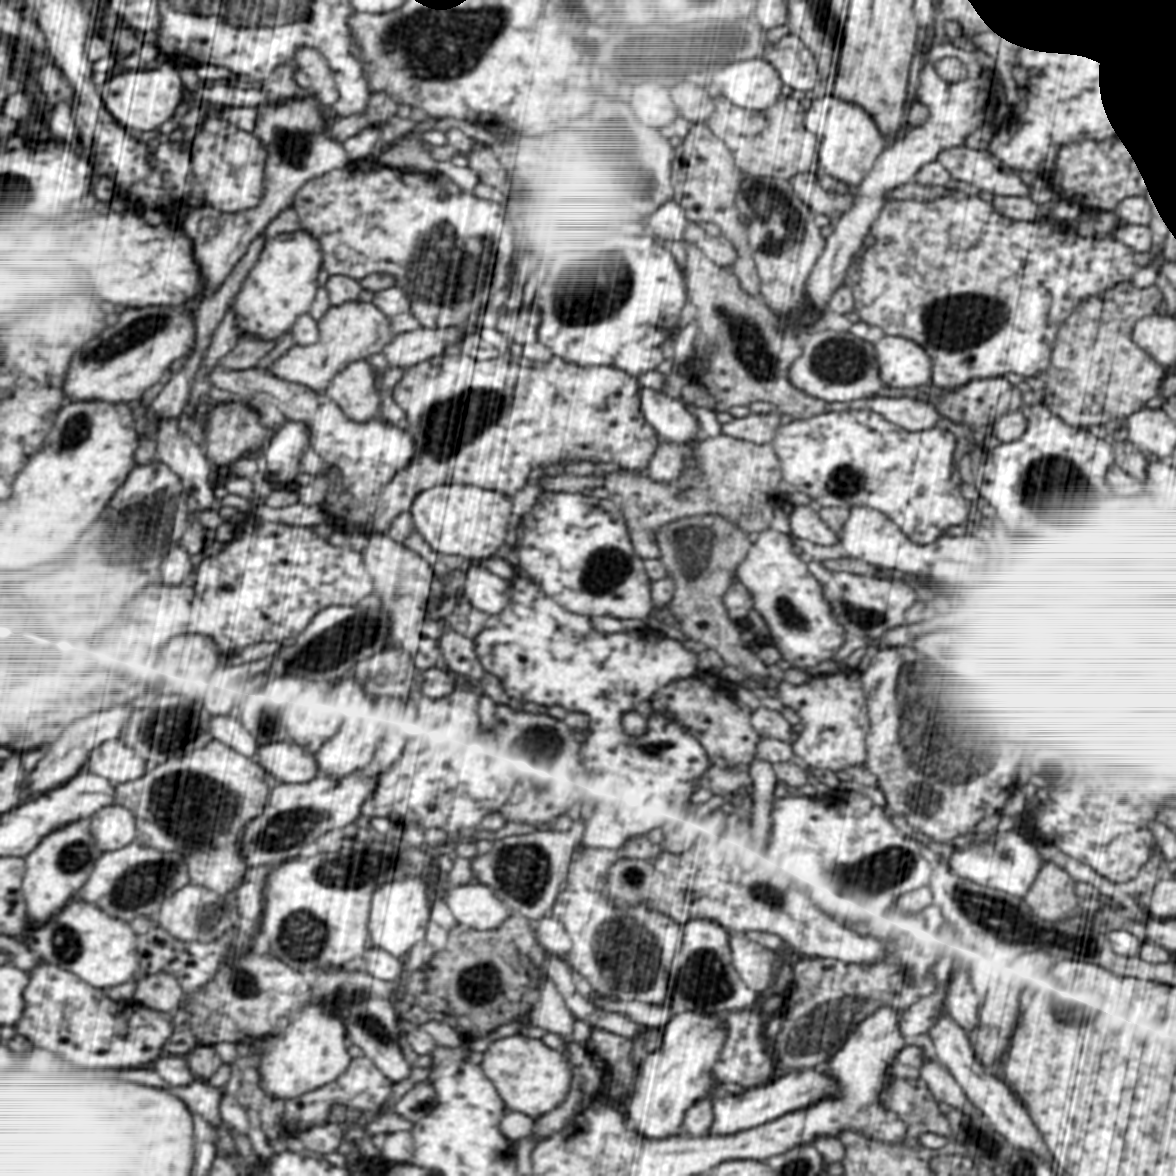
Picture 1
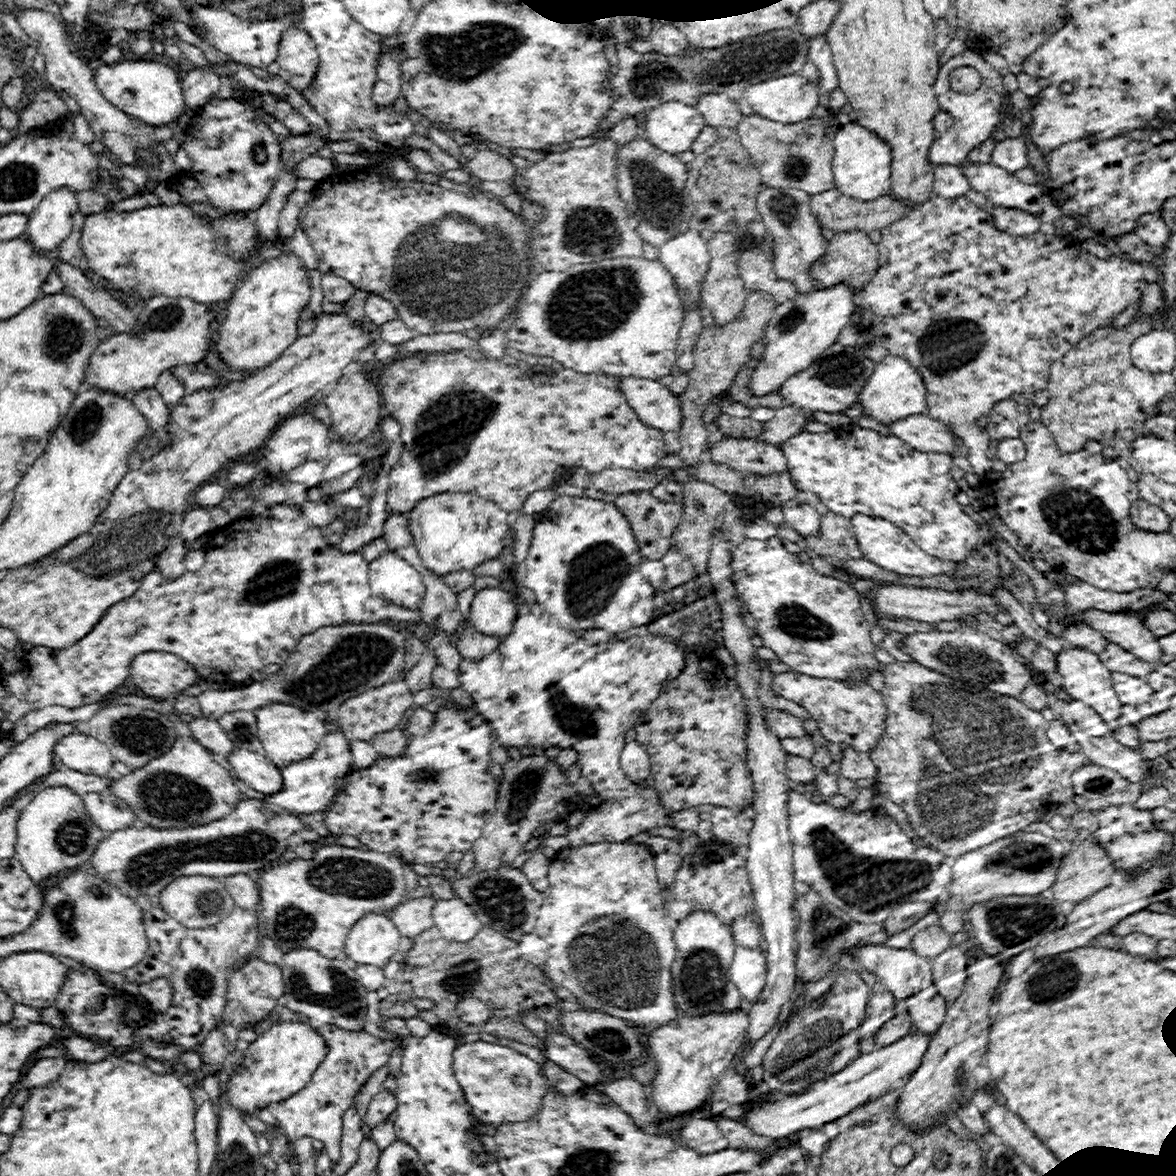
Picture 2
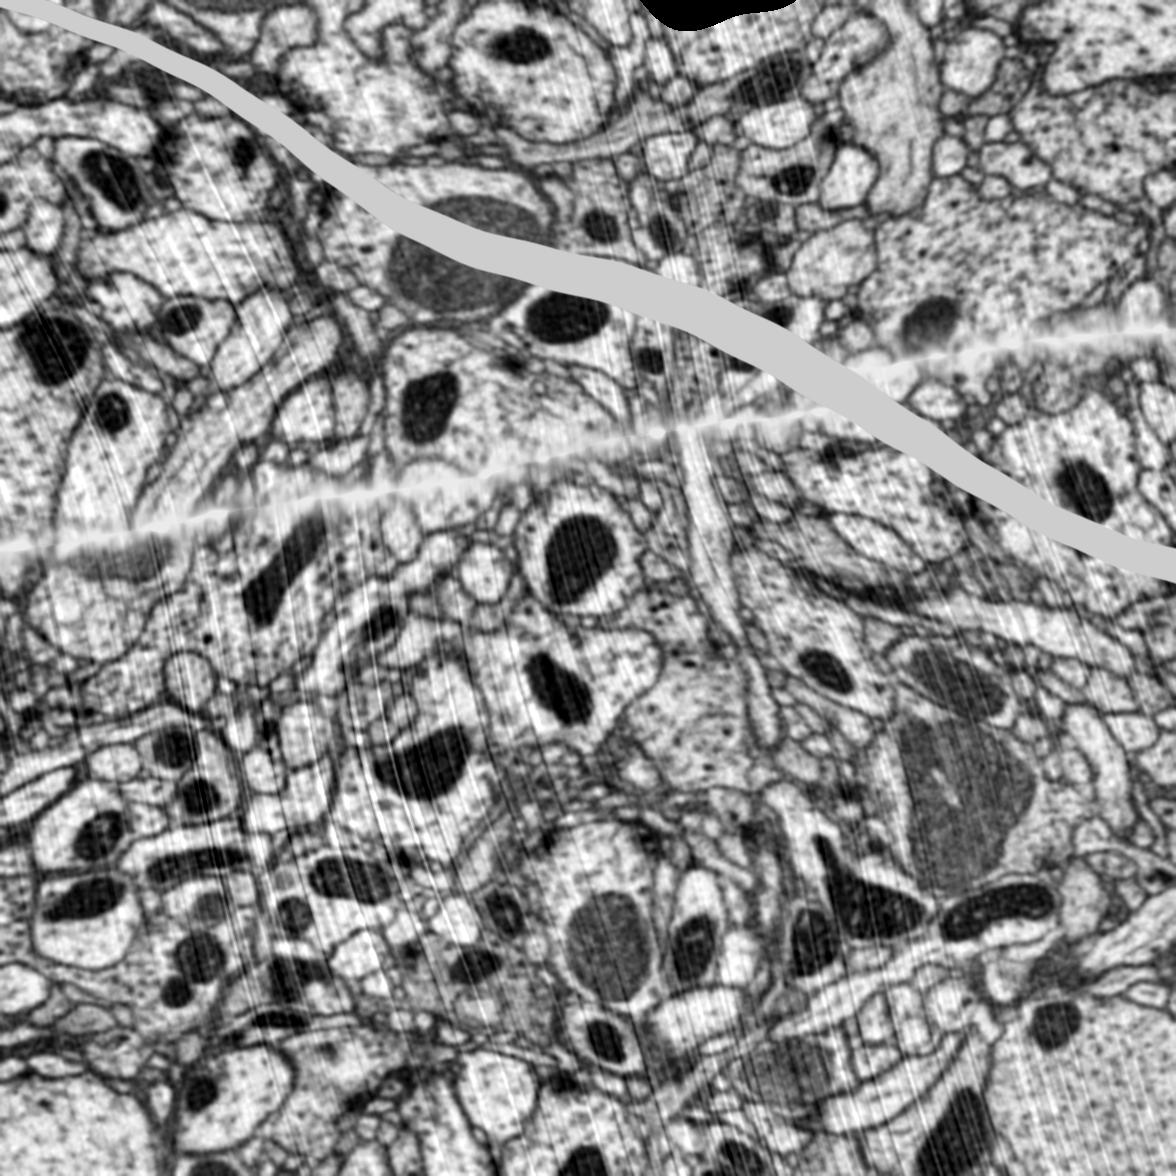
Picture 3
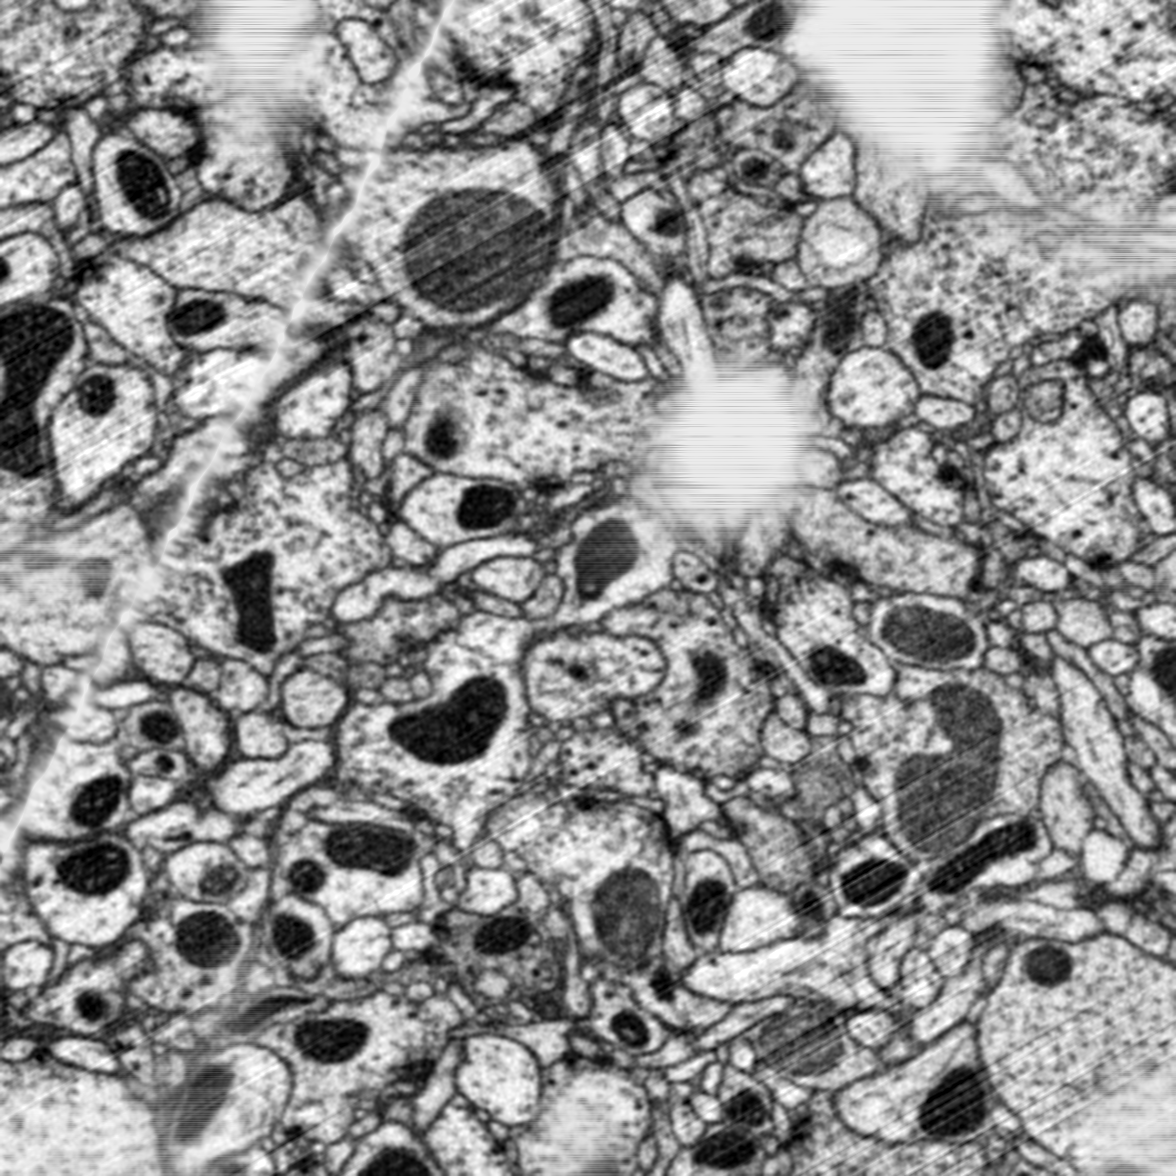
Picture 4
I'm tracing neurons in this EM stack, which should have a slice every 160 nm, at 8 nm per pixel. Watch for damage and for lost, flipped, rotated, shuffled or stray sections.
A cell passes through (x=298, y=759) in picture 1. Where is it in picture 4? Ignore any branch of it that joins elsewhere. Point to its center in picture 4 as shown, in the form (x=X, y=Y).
(x=259, y=736)

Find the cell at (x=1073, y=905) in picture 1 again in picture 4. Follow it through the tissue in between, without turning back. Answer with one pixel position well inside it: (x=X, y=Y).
(x=1068, y=813)

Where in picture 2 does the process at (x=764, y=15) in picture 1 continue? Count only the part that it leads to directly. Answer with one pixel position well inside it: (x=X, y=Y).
(x=815, y=19)

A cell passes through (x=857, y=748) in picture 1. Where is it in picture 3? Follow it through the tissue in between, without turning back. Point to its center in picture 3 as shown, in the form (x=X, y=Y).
(x=856, y=728)

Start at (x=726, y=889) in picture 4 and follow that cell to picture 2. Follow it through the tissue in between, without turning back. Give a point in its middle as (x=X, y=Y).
(x=704, y=943)

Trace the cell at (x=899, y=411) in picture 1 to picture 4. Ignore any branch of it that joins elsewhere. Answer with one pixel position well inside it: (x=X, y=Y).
(x=943, y=414)

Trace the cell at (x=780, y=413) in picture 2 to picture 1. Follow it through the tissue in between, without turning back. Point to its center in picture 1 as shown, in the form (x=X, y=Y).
(x=760, y=429)

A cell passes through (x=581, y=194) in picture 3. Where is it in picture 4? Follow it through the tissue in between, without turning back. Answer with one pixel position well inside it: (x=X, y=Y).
(x=591, y=234)

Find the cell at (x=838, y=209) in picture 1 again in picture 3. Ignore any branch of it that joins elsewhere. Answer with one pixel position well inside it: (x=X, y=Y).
(x=809, y=219)

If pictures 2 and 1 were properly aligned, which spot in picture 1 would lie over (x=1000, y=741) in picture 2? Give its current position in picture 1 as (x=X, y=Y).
(x=962, y=729)

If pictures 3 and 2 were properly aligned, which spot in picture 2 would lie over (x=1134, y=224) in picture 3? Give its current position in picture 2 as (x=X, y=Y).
(x=1132, y=270)

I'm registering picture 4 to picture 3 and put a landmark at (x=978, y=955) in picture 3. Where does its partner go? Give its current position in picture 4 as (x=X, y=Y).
(x=975, y=906)

